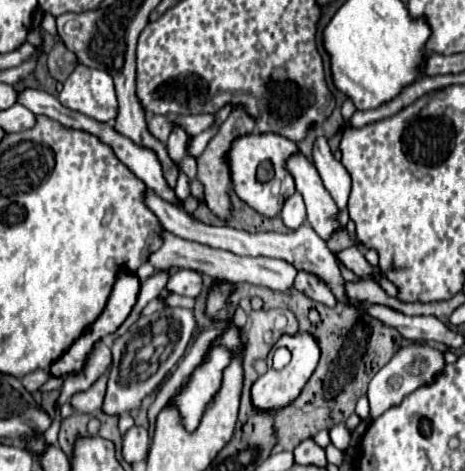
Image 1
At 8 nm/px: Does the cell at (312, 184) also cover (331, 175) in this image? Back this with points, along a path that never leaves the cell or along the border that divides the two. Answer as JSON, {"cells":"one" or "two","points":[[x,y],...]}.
{"cells":"two","points":[[313,163],[318,170],[319,176],[322,178],[324,187],[327,189],[327,192],[330,192],[340,211]]}

